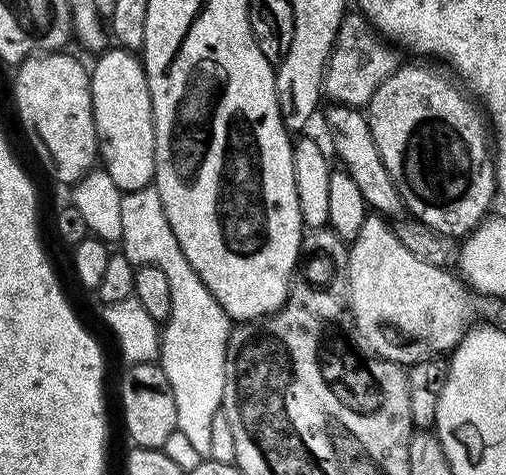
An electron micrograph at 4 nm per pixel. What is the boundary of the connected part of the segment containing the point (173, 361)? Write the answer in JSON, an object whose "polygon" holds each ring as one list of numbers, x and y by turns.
{"polygon":[[153,187,123,193,121,199,121,251,136,265,152,265,158,267,169,279,169,299,171,314,161,329,159,342,159,366,166,375,166,381,174,397,177,410,176,430,183,433,194,446,202,459,209,458,211,453,211,426,213,416,222,408,225,385,225,355,227,340,233,328,233,322,227,312,213,299,209,287,201,283,197,271,189,267,189,259,185,259,185,251,177,243,177,235,173,235,173,227,169,227,169,219,165,219,165,207,161,207,161,195]]}

